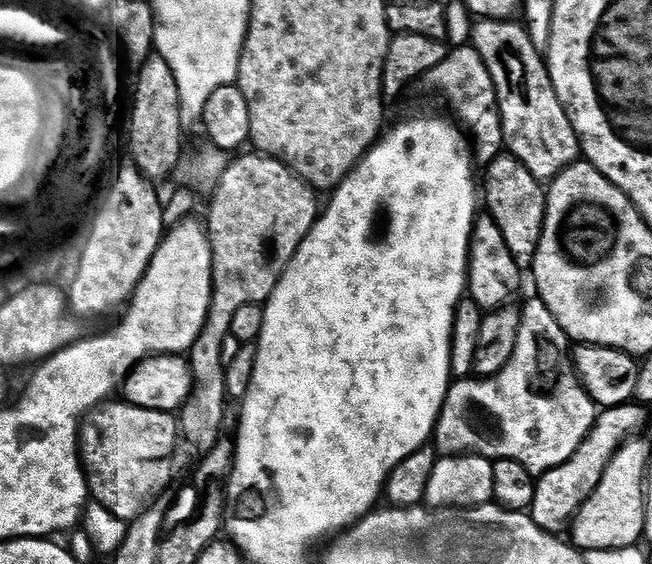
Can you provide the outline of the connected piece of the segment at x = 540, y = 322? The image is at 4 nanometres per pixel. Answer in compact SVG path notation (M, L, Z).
M532 298L532 301L528 305L523 305L520 314L520 325L518 326L518 346L514 346L514 354L510 357L510 362L506 362L506 366L502 366L502 370L493 376L456 378L448 385L448 393L446 394L444 405L440 411L440 417L436 423L434 448L441 457L475 454L484 456L487 460L493 462L498 460L513 460L514 462L522 462L522 466L526 466L526 470L530 470L533 474L543 474L549 472L554 466L562 466L562 462L566 462L572 457L574 450L578 450L578 446L582 446L582 442L590 434L597 415L598 405L589 398L588 391L580 385L580 379L576 376L576 367L572 365L572 353L567 334L562 330L562 326L558 326L554 314L550 314L550 310L546 310L546 306L542 301L538 298Z

